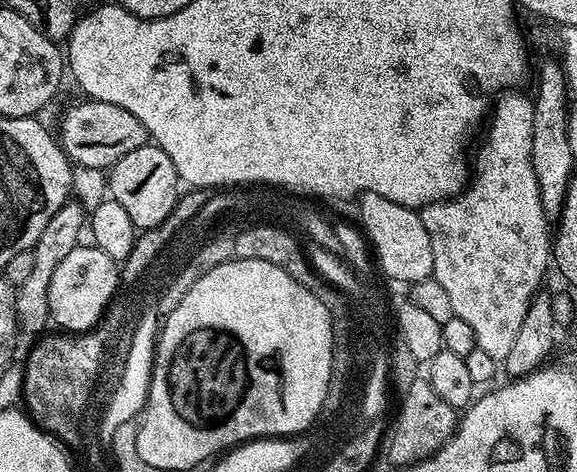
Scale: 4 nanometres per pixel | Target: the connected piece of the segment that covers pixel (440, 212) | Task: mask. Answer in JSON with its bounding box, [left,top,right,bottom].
[420,90,551,362]

